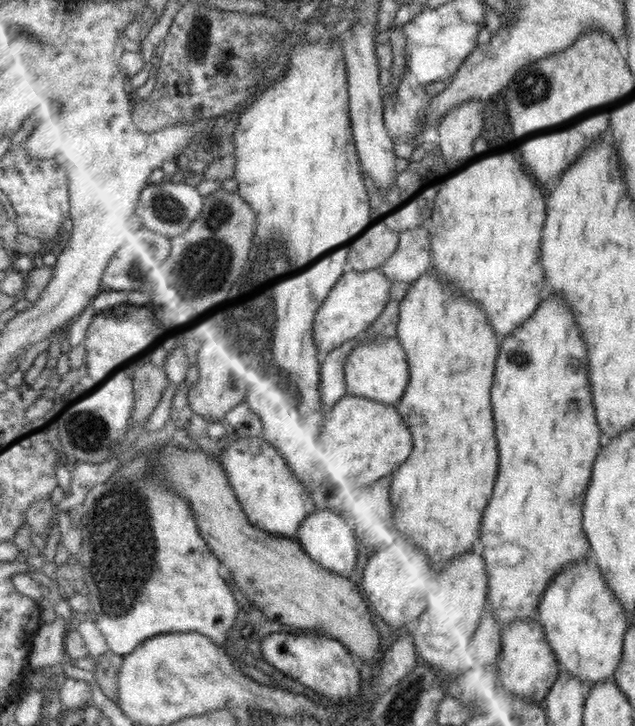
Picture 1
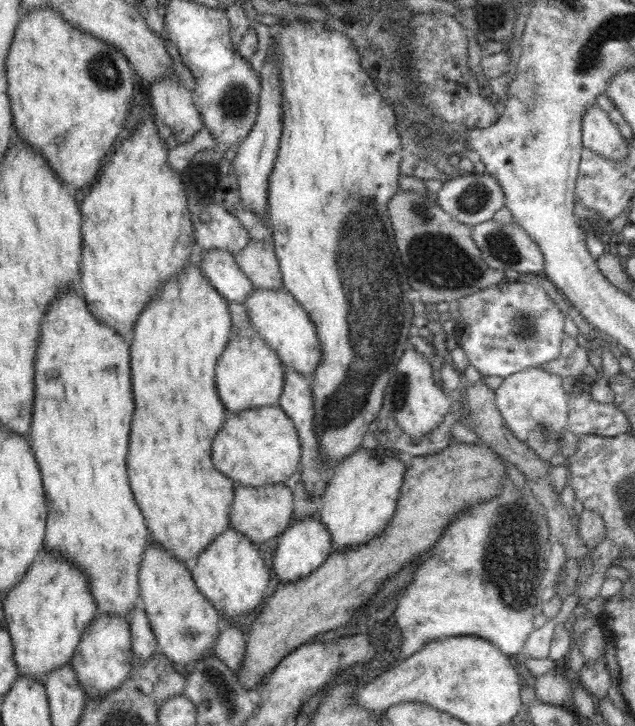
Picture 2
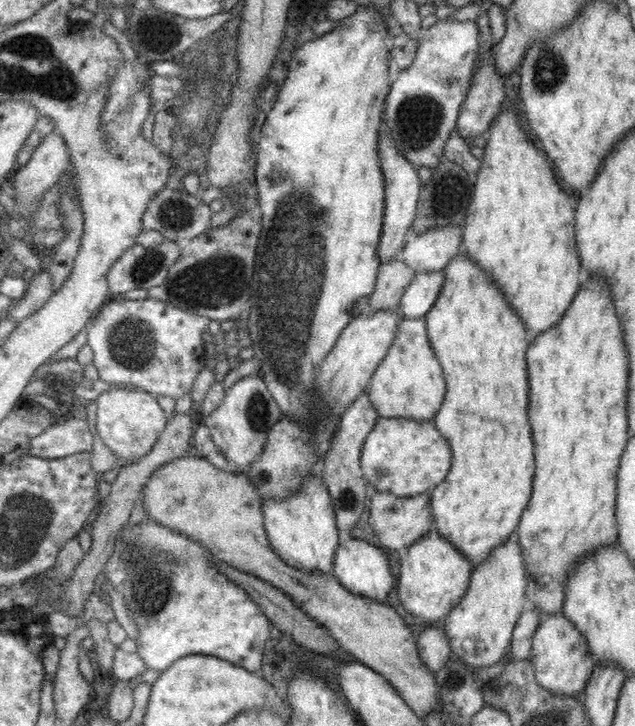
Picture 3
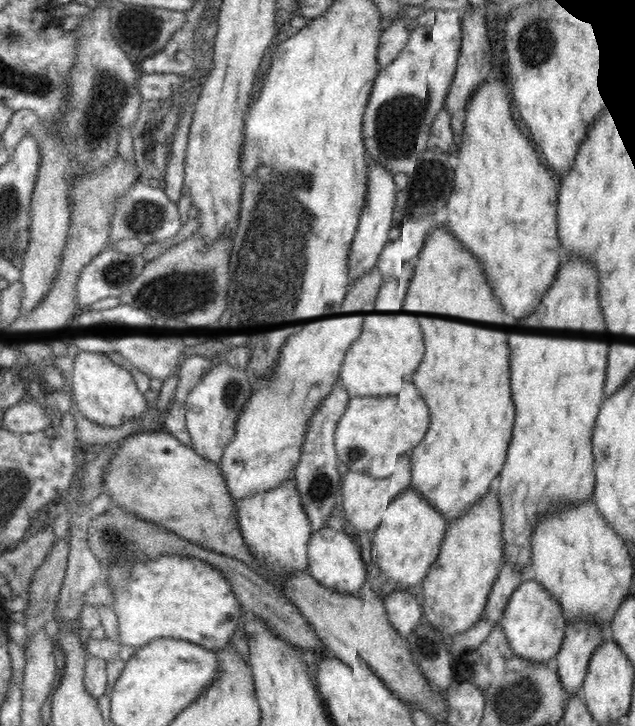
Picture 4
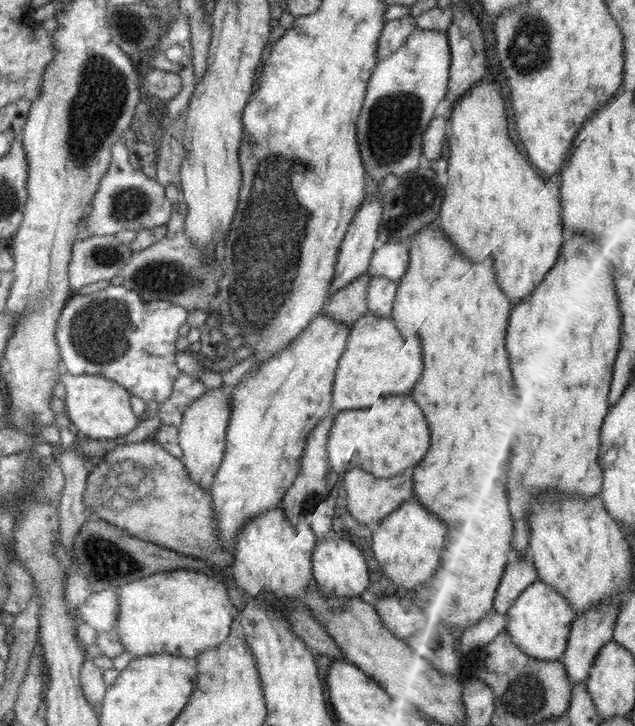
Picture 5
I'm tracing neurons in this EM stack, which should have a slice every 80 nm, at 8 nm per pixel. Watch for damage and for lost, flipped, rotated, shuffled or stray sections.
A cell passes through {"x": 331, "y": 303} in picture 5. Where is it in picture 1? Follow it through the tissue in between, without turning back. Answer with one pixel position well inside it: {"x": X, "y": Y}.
{"x": 372, "y": 245}

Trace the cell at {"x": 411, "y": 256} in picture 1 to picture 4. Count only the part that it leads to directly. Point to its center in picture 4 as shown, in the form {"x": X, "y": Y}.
{"x": 390, "y": 300}

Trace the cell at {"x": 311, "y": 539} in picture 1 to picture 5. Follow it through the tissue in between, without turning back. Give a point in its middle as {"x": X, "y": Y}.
{"x": 339, "y": 571}

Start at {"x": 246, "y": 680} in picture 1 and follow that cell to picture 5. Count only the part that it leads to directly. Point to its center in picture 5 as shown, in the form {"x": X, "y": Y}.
{"x": 150, "y": 692}

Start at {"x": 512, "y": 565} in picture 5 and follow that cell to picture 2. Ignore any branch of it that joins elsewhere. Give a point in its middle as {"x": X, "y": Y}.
{"x": 173, "y": 618}

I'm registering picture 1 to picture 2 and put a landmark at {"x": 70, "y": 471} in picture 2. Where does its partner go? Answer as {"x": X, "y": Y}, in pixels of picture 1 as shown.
{"x": 558, "y": 461}

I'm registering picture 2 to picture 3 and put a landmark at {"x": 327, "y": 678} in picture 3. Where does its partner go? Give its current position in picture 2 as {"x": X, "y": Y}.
{"x": 337, "y": 662}

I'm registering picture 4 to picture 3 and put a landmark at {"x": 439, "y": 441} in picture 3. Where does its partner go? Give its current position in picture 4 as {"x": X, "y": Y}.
{"x": 416, "y": 406}

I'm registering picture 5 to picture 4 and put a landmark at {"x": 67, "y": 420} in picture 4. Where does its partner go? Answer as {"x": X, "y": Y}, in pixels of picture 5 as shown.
{"x": 59, "y": 438}

